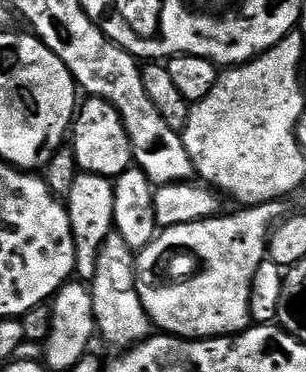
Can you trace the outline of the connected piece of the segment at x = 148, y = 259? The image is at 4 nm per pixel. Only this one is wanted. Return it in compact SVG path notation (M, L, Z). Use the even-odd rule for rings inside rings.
M278 202L255 204L243 207L242 212L234 212L231 216L219 214L206 220L184 222L180 226L161 229L155 235L150 247L137 253L134 265L136 290L140 294L140 302L150 316L150 323L155 329L172 336L182 336L186 340L209 340L211 336L229 336L251 327L250 291L252 278L256 278L256 266L268 256L268 241L272 229L283 219L283 205ZM161 248L194 248L202 260L206 260L206 272L186 284L164 286L164 282L156 282L158 269L164 266L164 258L158 251Z

